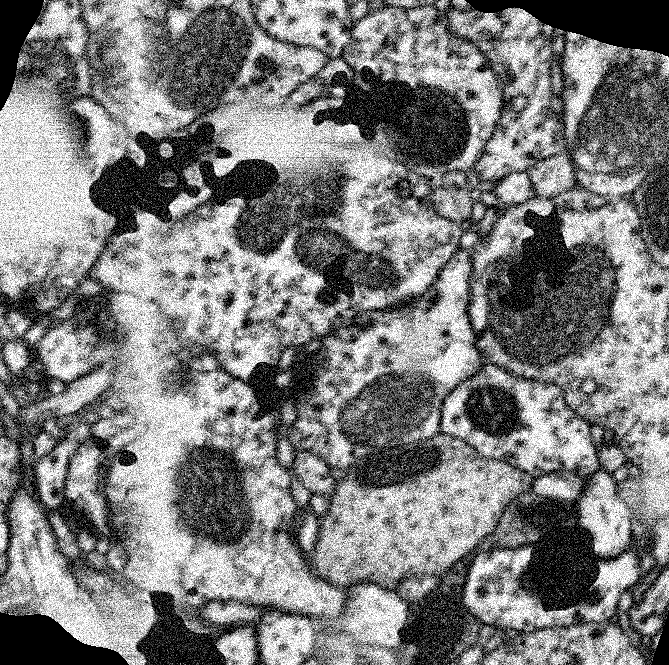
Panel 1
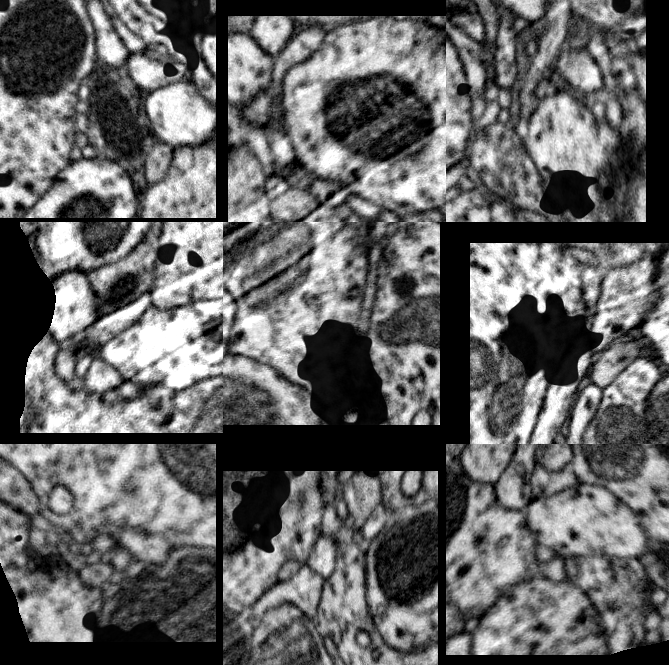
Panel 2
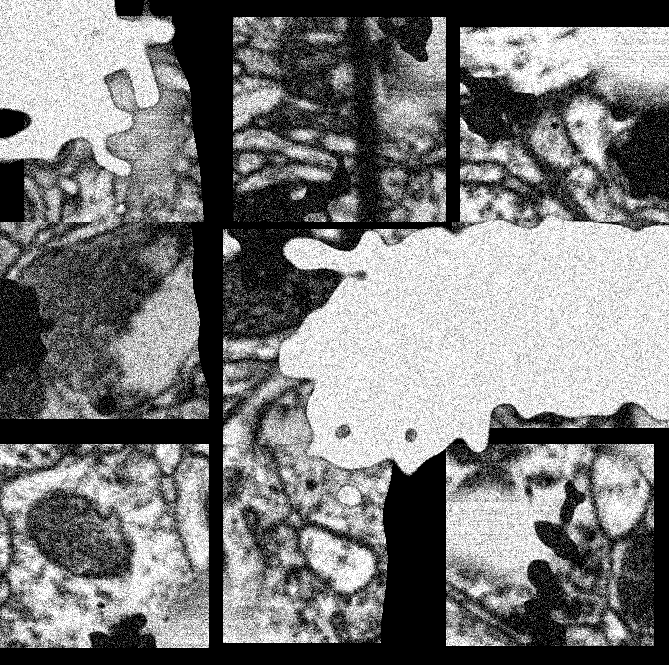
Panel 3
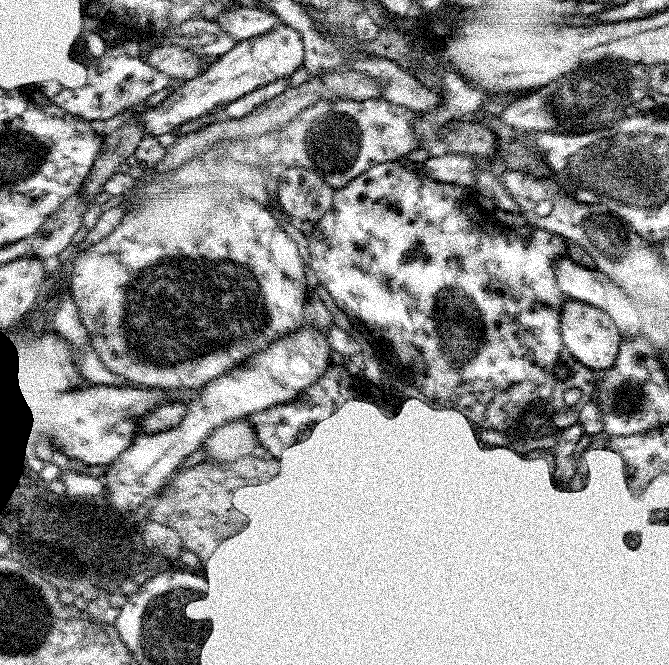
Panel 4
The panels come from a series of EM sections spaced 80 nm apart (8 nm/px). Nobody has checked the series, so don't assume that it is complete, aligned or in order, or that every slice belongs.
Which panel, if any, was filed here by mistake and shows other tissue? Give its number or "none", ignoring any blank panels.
none

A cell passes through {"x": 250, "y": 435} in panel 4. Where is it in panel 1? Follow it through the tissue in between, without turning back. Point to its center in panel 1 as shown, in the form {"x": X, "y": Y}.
{"x": 313, "y": 471}

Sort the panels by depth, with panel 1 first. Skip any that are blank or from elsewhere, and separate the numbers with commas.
1, 2, 3, 4

